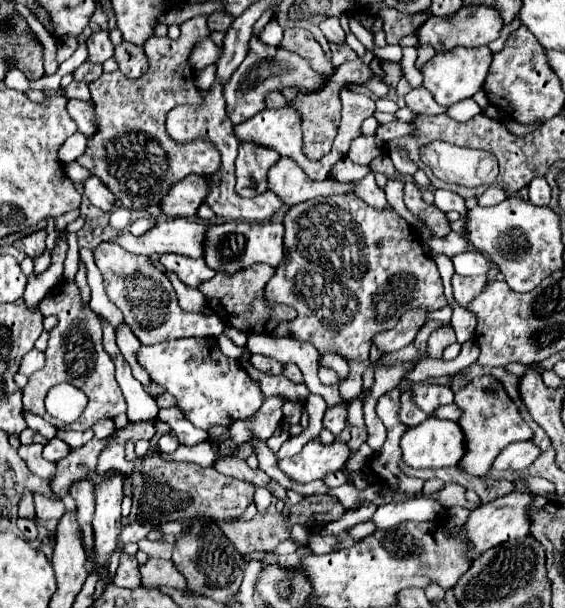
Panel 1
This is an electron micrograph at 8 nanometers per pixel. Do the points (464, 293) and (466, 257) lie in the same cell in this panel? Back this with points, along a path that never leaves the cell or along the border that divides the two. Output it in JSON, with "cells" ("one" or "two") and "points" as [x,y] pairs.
{"cells":"two","points":[[456,273],[459,274],[459,276],[470,277],[478,275],[487,275]]}

